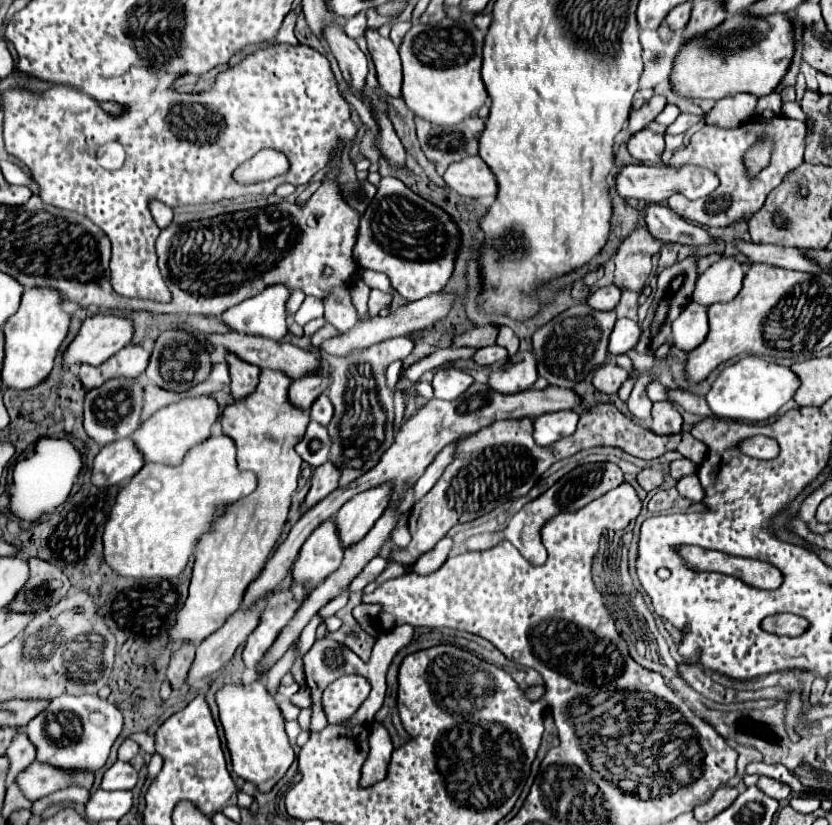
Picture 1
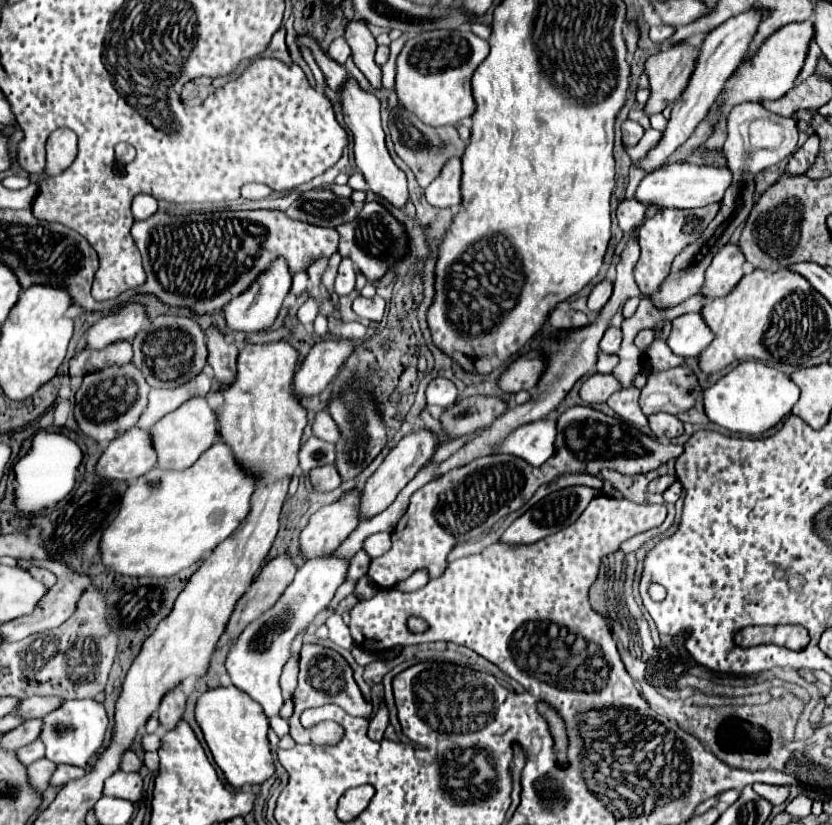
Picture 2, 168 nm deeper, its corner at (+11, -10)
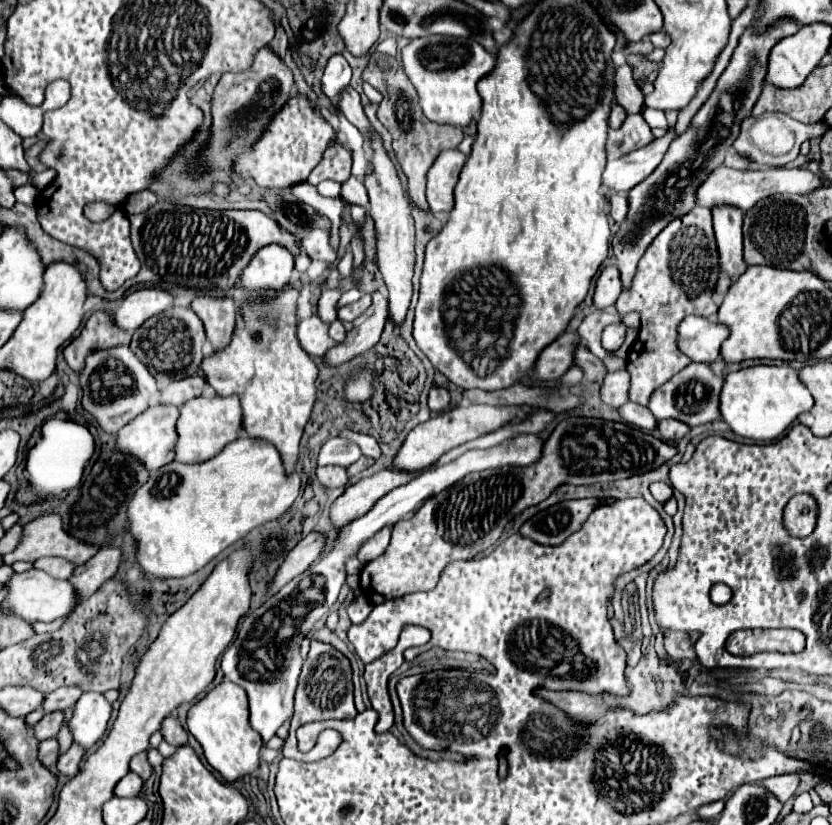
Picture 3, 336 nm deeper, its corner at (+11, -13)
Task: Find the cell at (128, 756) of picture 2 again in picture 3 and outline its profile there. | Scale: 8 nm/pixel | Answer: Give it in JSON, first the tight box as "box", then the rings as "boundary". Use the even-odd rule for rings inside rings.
{"box":[130,752,152,780],"boundary":[[[140,752],[140,754],[136,754],[136,756],[130,760],[130,770],[136,772],[142,780],[148,780],[148,778],[150,778],[152,766],[150,766],[148,760],[146,760],[146,752]]]}

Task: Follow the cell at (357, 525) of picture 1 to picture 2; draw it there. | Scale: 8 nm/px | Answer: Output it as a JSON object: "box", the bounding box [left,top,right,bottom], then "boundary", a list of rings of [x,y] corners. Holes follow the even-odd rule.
{"box":[360,429,436,517],"boundary":[[[420,429],[420,431],[412,431],[408,435],[404,435],[398,445],[394,445],[390,449],[390,453],[386,455],[386,459],[382,461],[382,465],[376,469],[376,473],[366,481],[362,495],[360,495],[360,517],[368,517],[368,515],[378,515],[382,513],[394,499],[396,495],[408,485],[408,481],[414,479],[414,475],[432,459],[432,455],[436,453],[436,435],[428,429]]]}

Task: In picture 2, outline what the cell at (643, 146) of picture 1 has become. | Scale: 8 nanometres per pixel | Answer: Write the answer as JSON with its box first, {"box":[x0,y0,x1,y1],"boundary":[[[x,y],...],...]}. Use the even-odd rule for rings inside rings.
{"box":[622,119,644,145],"boundary":[[[626,119],[622,123],[622,141],[626,145],[636,145],[642,139],[642,135],[644,135],[644,129],[640,123],[636,123],[632,119]]]}

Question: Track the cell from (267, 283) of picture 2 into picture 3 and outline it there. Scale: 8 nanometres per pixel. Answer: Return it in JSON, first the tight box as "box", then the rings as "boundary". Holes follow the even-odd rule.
{"box":[240,244,294,294],"boundary":[[[278,244],[264,246],[246,266],[240,286],[248,292],[262,294],[264,290],[282,290],[288,286],[294,268],[294,258]]]}

